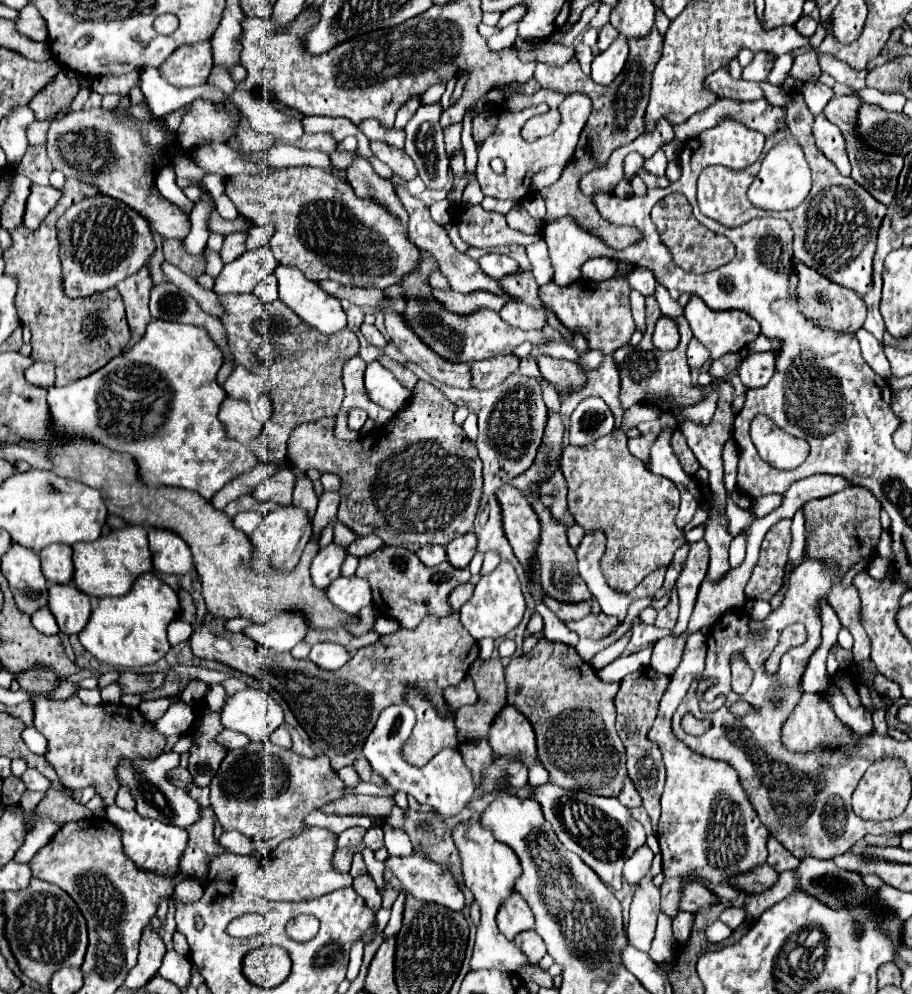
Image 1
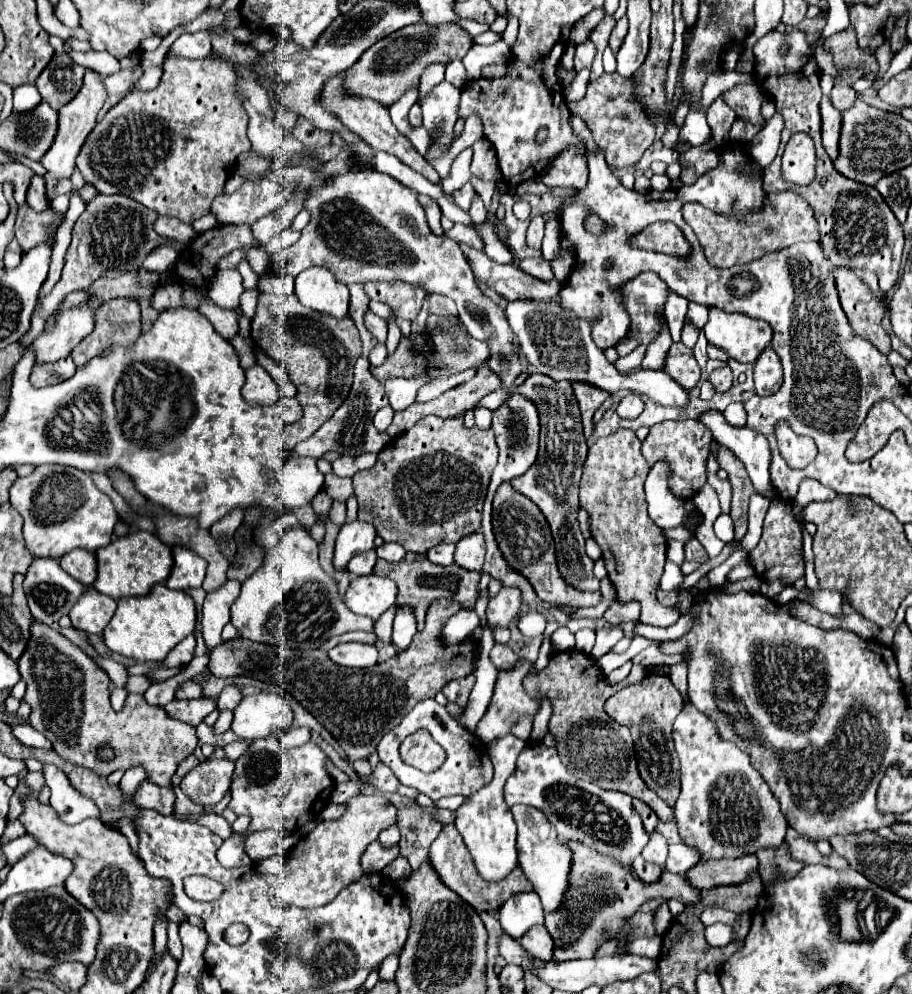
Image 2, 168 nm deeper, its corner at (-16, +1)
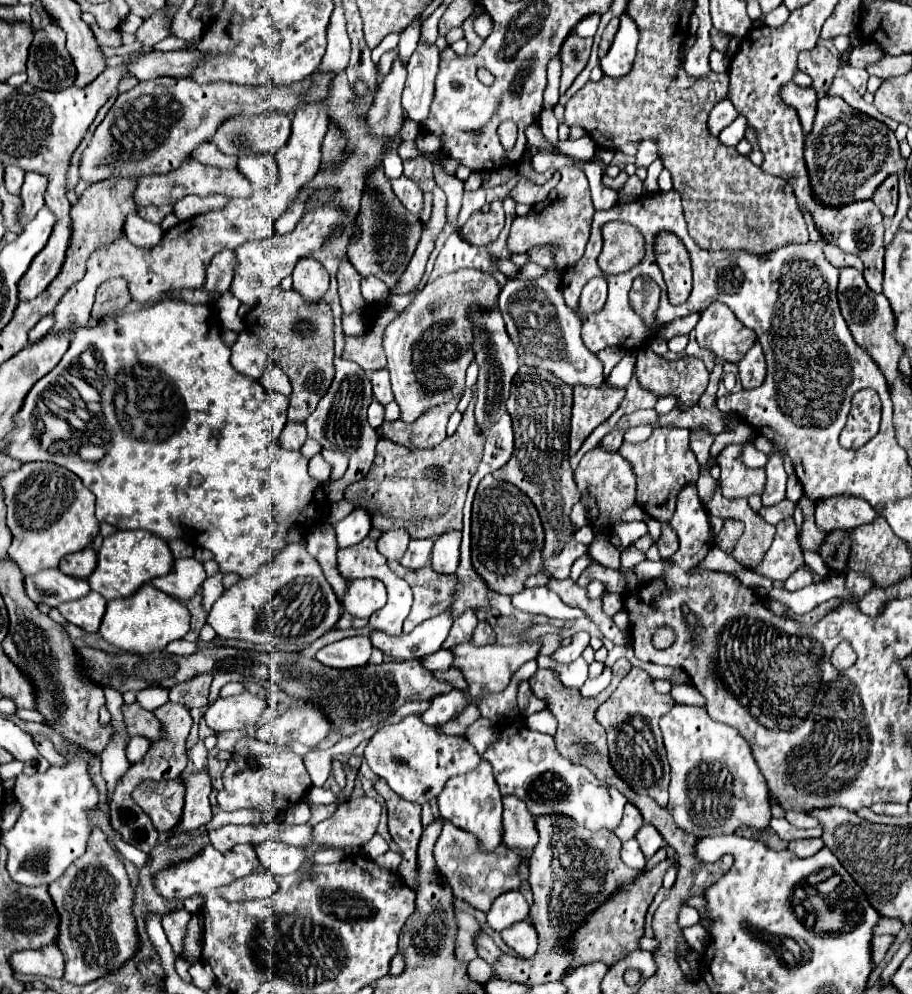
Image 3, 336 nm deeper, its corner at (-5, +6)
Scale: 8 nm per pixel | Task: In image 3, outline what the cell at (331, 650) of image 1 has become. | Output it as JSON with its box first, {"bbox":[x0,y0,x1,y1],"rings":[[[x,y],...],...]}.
{"bbox":[315,637,371,669],"rings":[[[347,637],[319,649],[315,659],[333,669],[349,669],[365,665],[369,661],[369,655],[371,655],[369,637]]]}

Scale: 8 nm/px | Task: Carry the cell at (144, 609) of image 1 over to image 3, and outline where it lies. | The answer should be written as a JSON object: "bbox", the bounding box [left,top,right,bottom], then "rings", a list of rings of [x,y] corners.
{"bbox":[101,583,189,653],"rings":[[[145,583],[137,593],[127,599],[111,599],[107,601],[107,611],[101,621],[101,637],[129,653],[155,653],[163,651],[167,643],[175,639],[183,639],[189,631],[189,611],[183,601],[161,593],[157,587]]]}

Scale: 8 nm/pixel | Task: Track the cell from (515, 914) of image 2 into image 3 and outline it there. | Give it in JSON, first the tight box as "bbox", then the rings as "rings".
{"bbox":[487,891,529,933],"rings":[[[507,891],[499,895],[487,913],[487,923],[499,933],[519,923],[521,919],[529,919],[529,903],[521,895],[521,891]]]}

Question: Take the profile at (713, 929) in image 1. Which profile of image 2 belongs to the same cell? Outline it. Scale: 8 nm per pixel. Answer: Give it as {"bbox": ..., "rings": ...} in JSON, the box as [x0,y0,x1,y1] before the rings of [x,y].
{"bbox":[706,924,734,948],"rings":[[[712,924],[712,926],[706,928],[706,942],[710,946],[714,946],[714,948],[722,948],[722,946],[732,942],[732,934],[734,934],[732,926],[728,926],[728,924]]]}

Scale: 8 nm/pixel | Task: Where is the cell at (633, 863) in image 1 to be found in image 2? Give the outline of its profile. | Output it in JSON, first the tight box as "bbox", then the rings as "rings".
{"bbox":[642,832,668,866],"rings":[[[654,832],[650,836],[650,842],[646,844],[646,848],[642,850],[642,856],[644,856],[644,860],[648,860],[652,864],[664,866],[666,858],[668,858],[668,842],[666,842],[666,838],[662,834]]]}

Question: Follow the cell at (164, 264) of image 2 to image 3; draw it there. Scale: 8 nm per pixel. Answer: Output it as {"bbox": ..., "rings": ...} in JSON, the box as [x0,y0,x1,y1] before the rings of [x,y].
{"bbox":[125,215,163,247],"rings":[[[129,215],[125,221],[125,235],[133,245],[149,247],[149,245],[161,241],[163,229],[157,223],[141,219],[139,215]]]}

